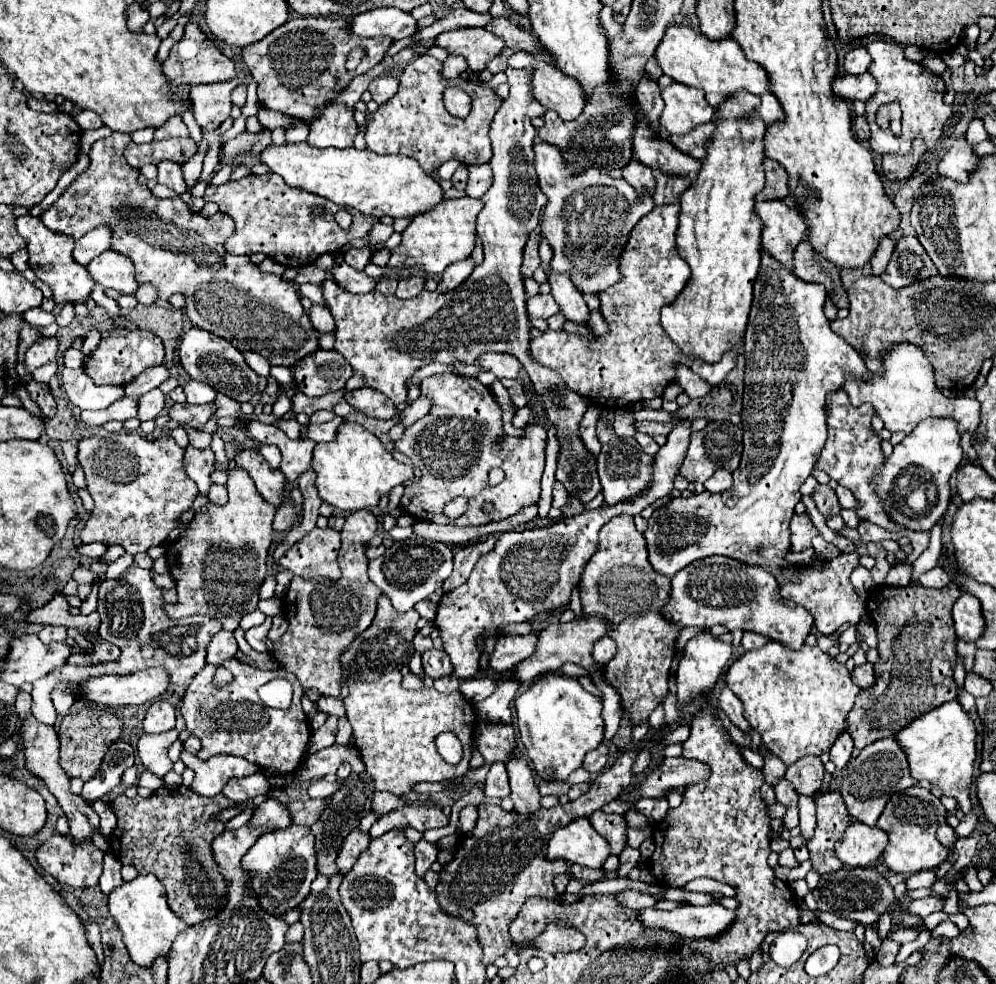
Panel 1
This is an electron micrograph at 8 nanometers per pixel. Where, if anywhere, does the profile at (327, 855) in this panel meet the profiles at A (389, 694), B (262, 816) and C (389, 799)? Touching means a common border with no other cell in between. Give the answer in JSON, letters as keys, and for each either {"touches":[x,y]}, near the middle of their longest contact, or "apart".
{"A":{"touches":[373,779]},"B":"apart","C":{"touches":[372,800]}}

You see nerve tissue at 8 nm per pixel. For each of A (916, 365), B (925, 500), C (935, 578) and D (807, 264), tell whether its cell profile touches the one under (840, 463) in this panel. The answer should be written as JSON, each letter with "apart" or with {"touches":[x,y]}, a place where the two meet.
{"A":{"touches":[860,404]},"B":{"touches":[881,500]},"C":"apart","D":"apart"}

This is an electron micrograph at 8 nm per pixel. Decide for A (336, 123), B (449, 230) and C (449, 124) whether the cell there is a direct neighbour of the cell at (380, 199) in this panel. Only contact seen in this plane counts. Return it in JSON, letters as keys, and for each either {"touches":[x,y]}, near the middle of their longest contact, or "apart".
{"A":{"touches":[327,147]},"B":{"touches":[427,210]},"C":{"touches":[402,155]}}

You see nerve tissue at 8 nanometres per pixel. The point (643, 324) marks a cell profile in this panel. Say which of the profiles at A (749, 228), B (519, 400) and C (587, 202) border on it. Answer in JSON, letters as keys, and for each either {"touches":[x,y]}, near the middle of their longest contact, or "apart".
{"A":{"touches":[680,292]},"B":"apart","C":{"touches":[622,250]}}

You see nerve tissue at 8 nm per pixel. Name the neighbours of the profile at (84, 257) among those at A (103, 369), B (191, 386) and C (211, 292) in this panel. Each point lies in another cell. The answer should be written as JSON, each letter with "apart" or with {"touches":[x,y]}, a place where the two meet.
{"A":"apart","B":"apart","C":{"touches":[95,228]}}

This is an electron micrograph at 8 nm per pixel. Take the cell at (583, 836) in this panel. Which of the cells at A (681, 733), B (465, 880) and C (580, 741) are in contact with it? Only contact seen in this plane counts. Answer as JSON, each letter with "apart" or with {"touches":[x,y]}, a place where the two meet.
{"A":"apart","B":{"touches":[551,837]},"C":"apart"}

